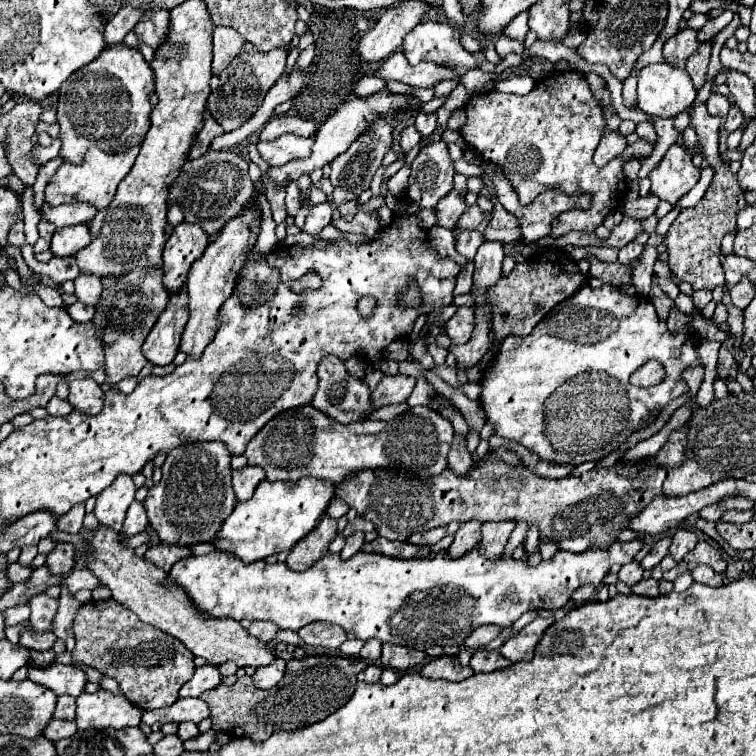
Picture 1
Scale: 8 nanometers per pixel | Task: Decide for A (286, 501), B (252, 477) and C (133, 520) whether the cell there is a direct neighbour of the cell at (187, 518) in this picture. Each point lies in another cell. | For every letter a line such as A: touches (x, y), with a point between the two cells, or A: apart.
A: touches (223, 522)
B: touches (232, 485)
C: touches (146, 513)

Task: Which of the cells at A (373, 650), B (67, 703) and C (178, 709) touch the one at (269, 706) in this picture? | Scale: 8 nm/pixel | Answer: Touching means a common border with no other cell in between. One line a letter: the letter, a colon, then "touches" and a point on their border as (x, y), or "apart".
A: touches (363, 660)
B: apart
C: touches (207, 705)

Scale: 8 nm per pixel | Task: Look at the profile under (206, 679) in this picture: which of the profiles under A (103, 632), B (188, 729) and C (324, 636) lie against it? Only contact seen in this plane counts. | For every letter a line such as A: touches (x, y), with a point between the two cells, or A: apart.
A: touches (185, 682)
B: apart
C: apart

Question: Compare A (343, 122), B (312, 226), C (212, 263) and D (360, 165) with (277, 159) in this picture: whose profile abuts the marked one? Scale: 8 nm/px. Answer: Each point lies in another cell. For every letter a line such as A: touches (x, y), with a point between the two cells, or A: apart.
A: touches (299, 159)
B: apart
C: apart
D: apart

